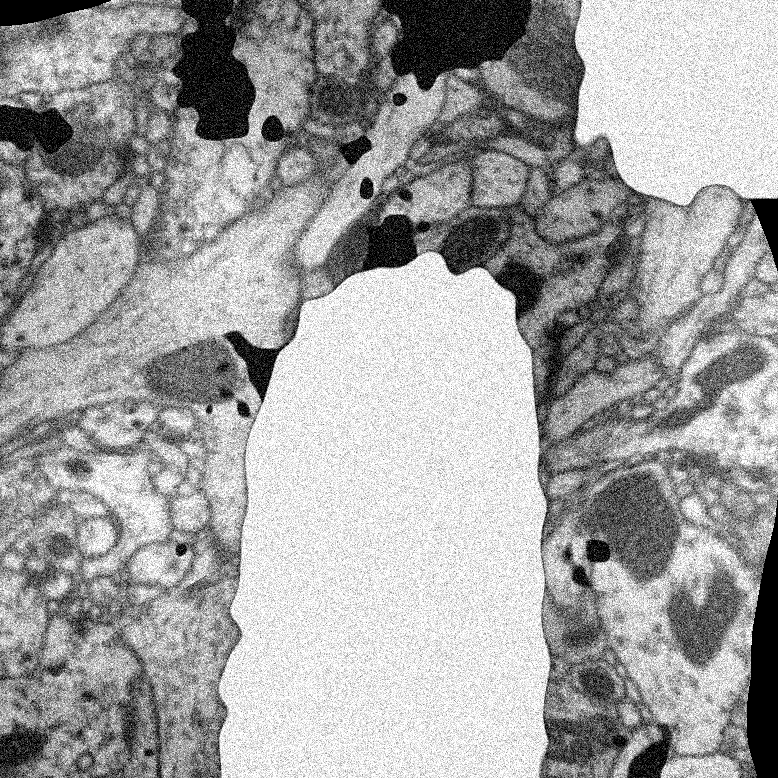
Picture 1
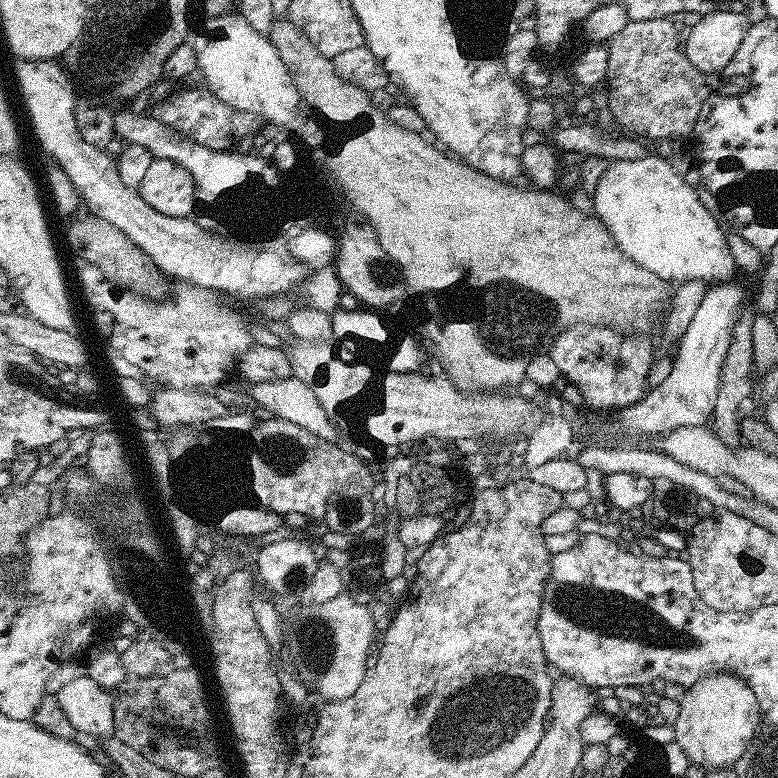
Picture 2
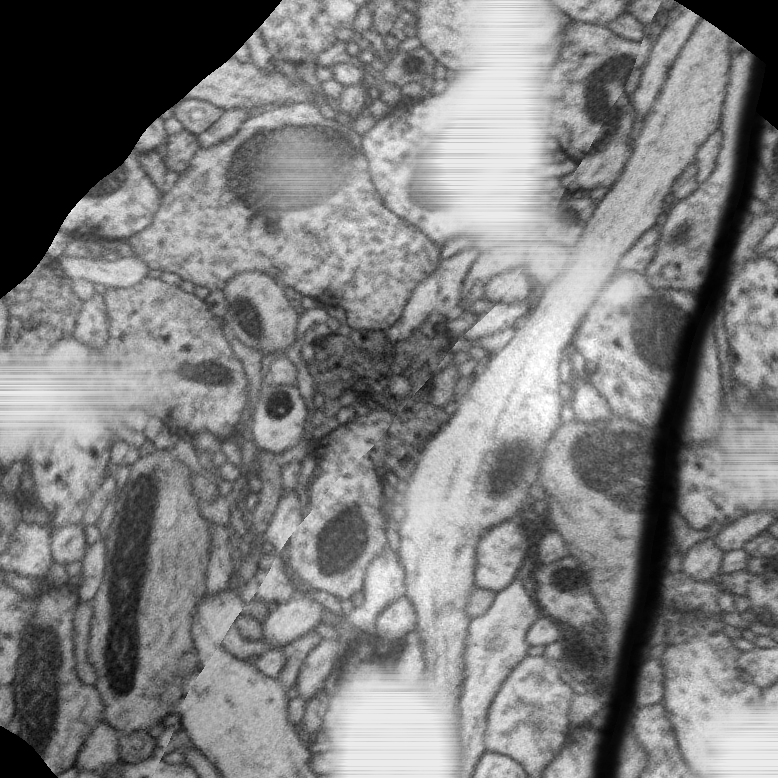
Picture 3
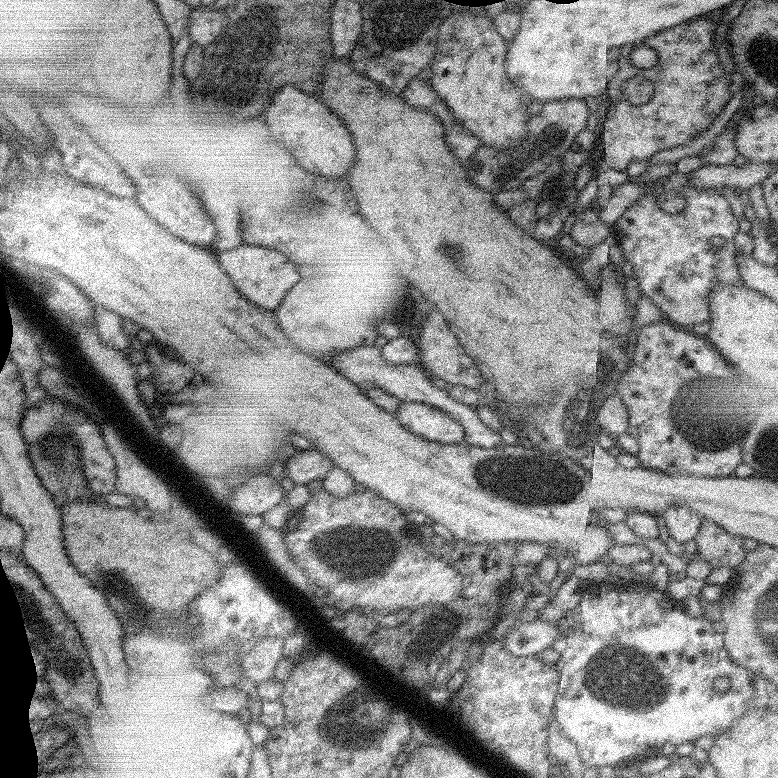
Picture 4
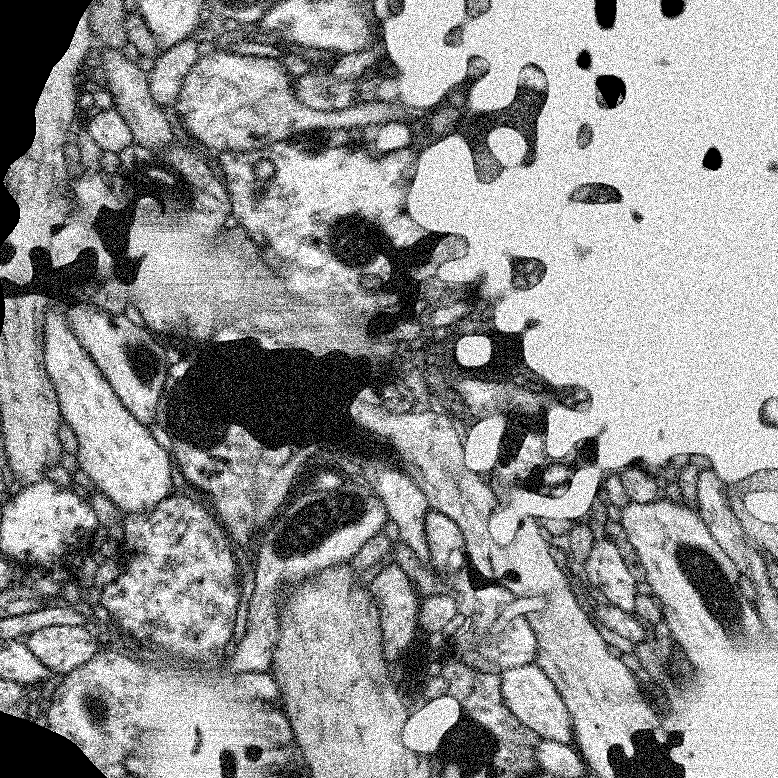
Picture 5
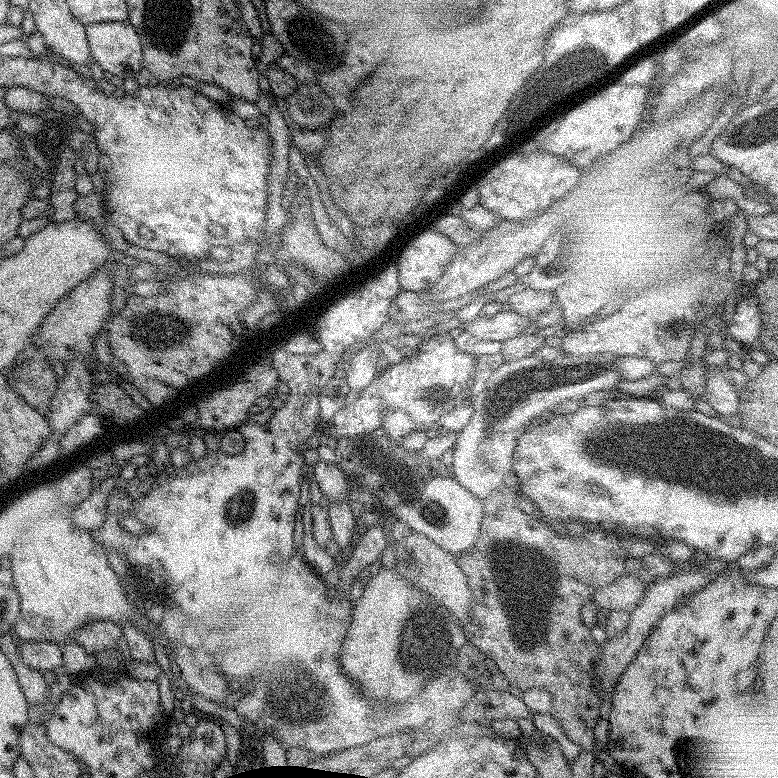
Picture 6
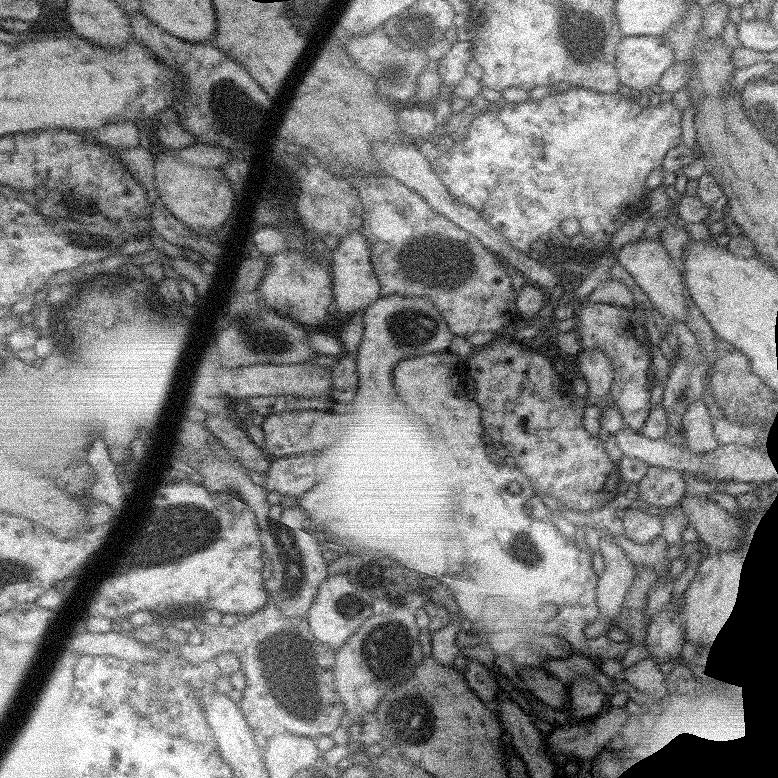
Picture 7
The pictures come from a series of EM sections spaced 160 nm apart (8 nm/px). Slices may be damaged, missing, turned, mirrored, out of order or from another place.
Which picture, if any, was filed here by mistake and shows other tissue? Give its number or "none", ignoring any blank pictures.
none

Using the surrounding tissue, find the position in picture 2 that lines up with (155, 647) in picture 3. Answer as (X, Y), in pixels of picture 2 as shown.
(120, 502)

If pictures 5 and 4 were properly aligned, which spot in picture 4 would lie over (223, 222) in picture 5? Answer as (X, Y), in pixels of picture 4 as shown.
(731, 625)

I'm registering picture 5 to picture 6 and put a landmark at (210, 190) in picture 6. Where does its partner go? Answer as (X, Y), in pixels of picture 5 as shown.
(204, 578)

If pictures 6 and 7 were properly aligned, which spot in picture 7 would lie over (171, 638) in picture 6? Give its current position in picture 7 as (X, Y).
(655, 687)

